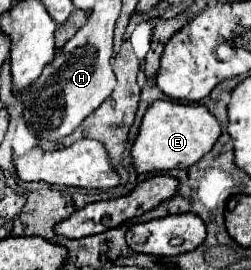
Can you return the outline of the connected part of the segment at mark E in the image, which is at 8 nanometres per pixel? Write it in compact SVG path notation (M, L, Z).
M168 99L156 101L148 107L138 139L132 147L134 167L138 173L160 173L170 169L188 169L202 155L206 155L220 137L220 125L208 107L198 103L174 103Z

